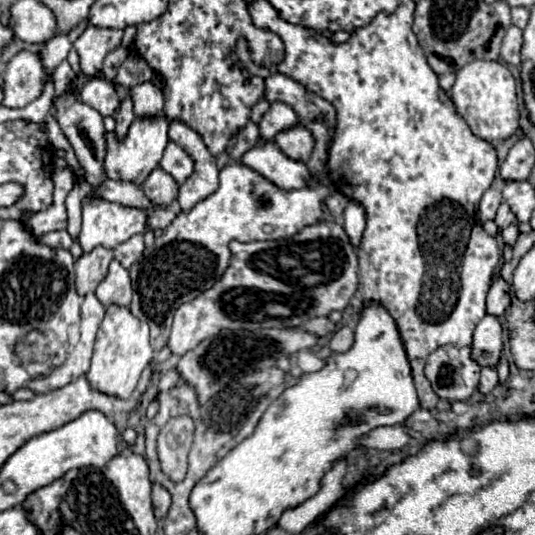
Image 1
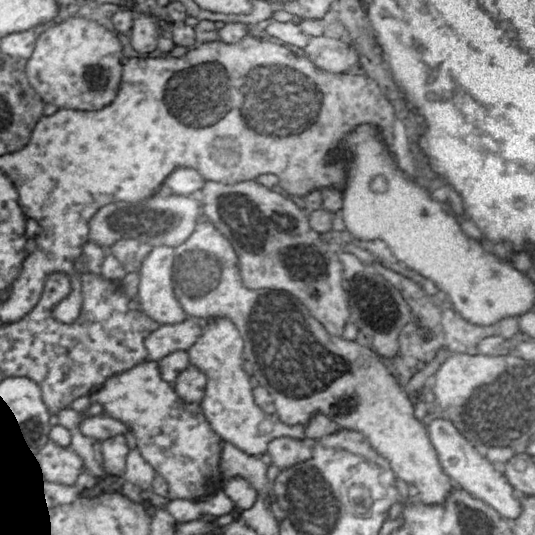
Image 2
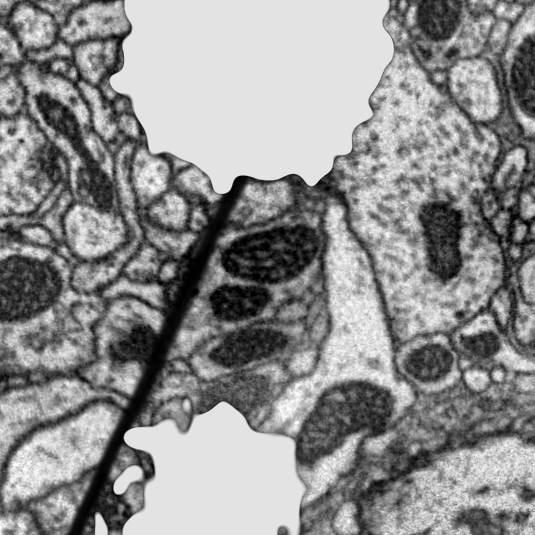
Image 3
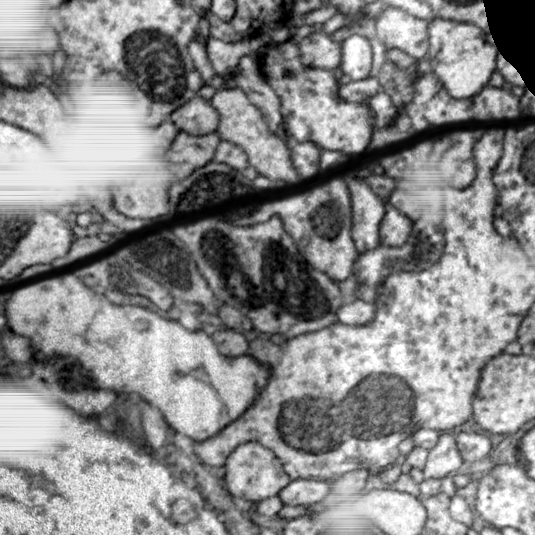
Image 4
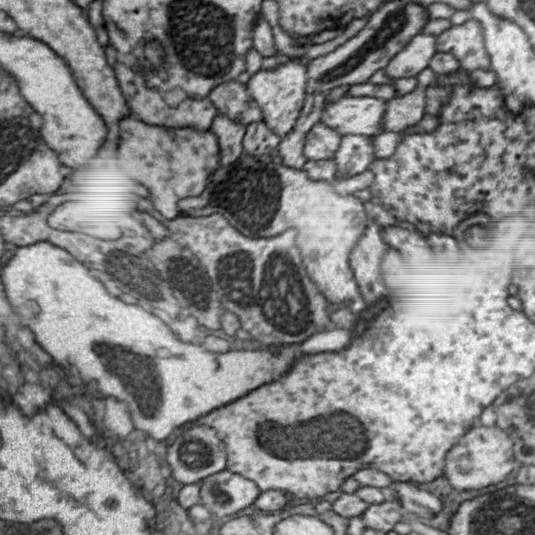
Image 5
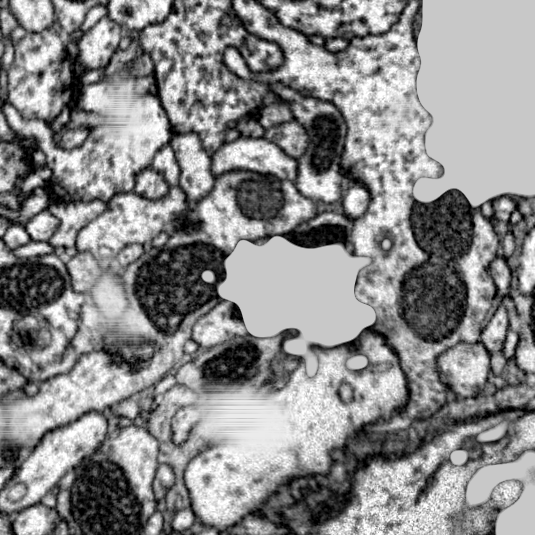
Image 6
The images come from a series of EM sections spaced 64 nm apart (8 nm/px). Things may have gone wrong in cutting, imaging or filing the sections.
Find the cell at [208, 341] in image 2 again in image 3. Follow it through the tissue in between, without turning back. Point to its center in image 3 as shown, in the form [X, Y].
[92, 231]

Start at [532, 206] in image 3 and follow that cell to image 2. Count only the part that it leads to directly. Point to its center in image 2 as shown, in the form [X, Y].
[146, 27]

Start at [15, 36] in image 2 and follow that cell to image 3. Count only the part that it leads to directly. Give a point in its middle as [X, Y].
[498, 42]

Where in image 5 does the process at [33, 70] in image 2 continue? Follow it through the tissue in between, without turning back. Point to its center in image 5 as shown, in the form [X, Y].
[484, 457]

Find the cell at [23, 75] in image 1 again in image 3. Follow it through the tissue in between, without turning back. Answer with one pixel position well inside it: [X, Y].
[9, 99]

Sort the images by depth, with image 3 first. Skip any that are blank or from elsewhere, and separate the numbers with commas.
3, 5, 1, 4, 6, 2

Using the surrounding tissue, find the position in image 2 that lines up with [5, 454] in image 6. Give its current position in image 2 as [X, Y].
[467, 515]

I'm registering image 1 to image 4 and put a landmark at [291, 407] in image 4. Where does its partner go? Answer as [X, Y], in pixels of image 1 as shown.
[415, 311]

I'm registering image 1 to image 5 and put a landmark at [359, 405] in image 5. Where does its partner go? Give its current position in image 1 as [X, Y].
[417, 210]

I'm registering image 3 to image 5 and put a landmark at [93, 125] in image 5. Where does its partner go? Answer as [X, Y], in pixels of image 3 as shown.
[107, 412]

